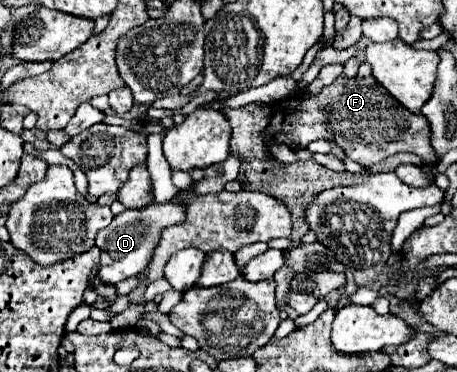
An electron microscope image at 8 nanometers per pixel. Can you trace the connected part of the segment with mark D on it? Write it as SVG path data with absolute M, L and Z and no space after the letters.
M169 199L165 203L149 203L149 207L145 205L141 209L127 209L121 215L117 215L109 227L99 231L95 239L95 245L101 249L101 265L97 277L115 285L131 275L141 273L159 245L163 229L183 223L185 217L187 217L187 203L177 199Z

